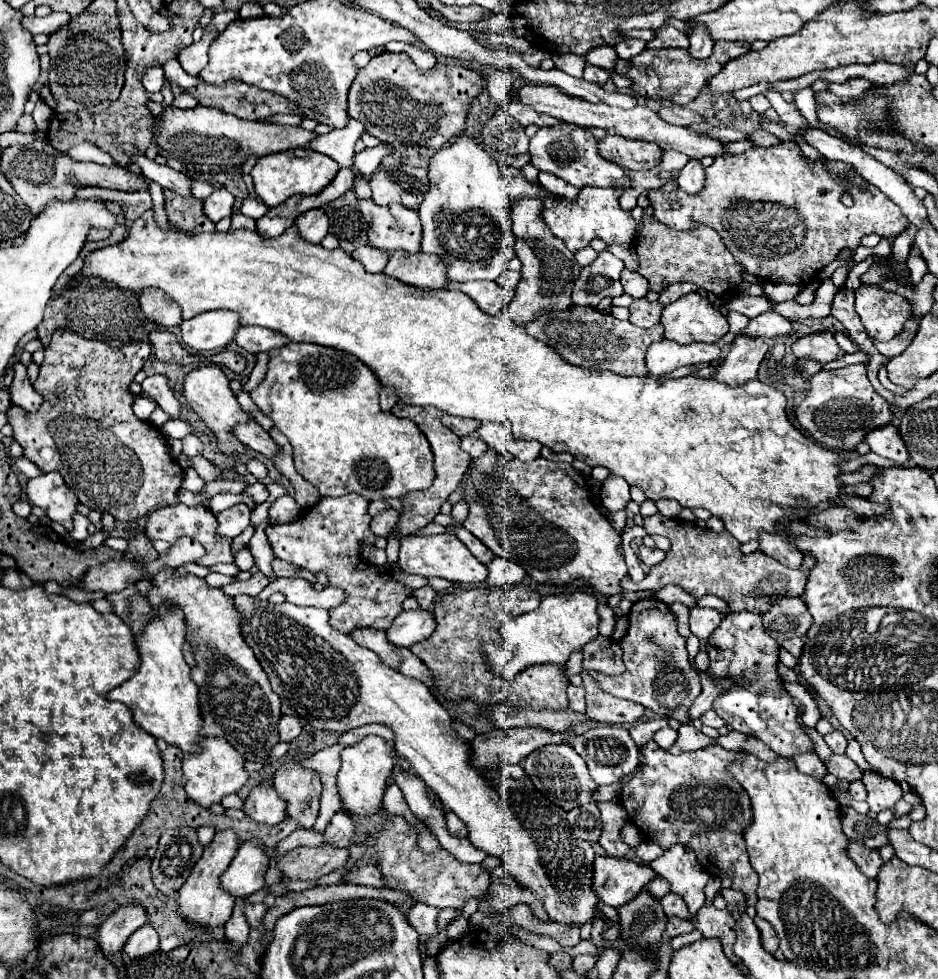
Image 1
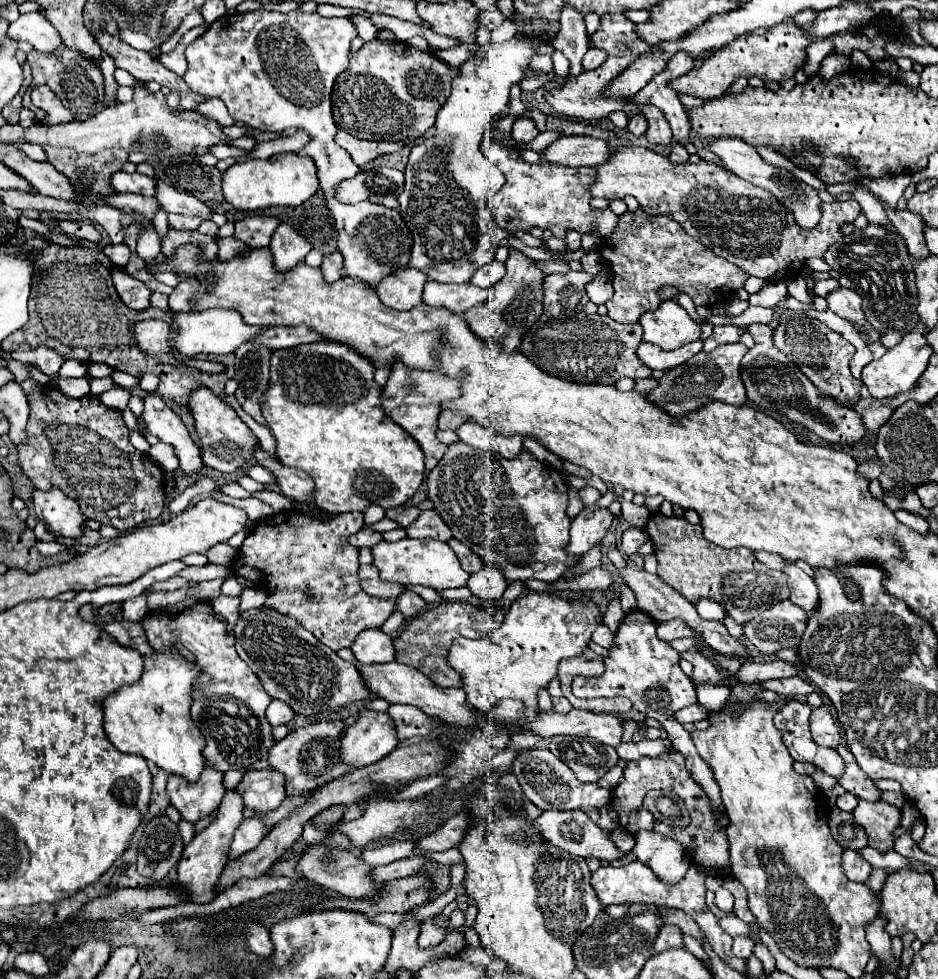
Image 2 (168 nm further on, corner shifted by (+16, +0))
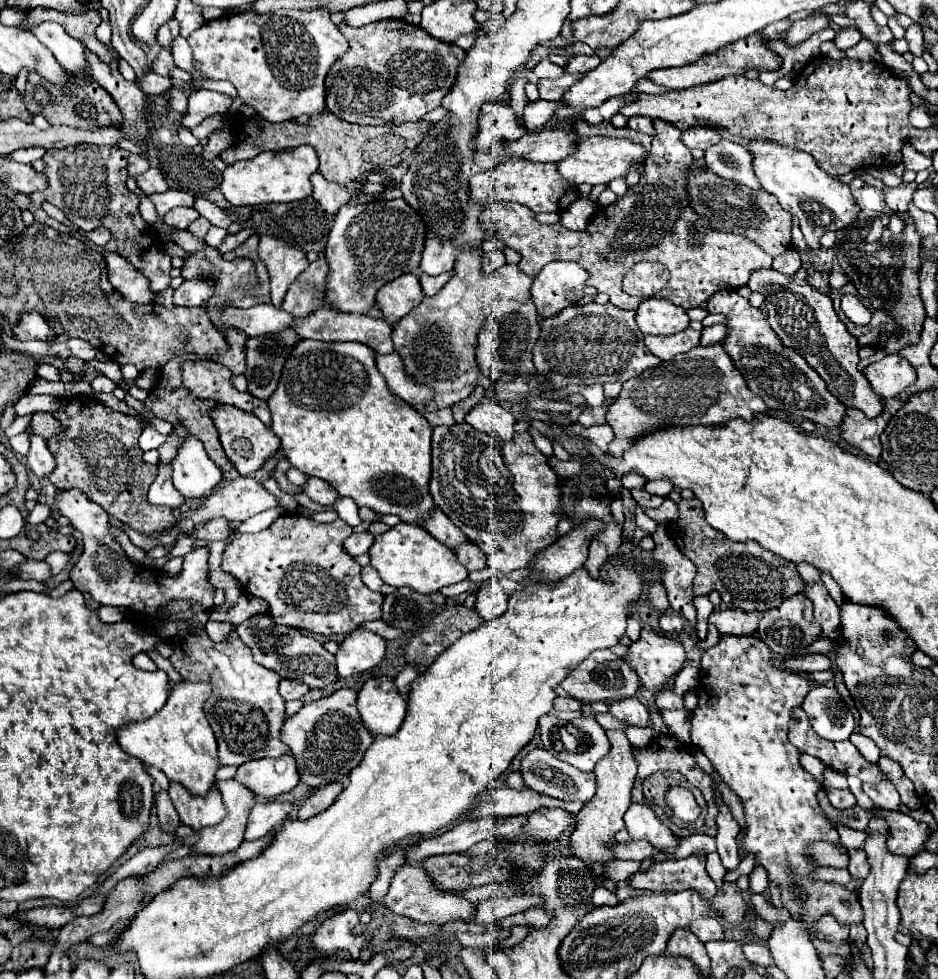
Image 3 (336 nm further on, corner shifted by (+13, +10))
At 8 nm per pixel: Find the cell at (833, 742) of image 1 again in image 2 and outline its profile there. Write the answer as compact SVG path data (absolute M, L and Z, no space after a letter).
M818 706L810 714L810 732L816 744L836 748L840 744L840 728L826 706Z

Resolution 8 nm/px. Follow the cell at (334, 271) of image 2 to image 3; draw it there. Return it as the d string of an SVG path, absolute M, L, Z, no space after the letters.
M319 254L315 262L309 264L309 268L291 284L291 288L285 294L283 308L287 308L293 316L305 316L311 310L323 306L323 300L315 300L315 294L319 290L325 290L327 280L327 260L325 254Z

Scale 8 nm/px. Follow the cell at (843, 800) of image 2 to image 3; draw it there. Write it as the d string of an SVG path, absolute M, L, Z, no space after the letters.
M827 788L827 798L835 808L851 808L855 806L855 796L851 790L835 790L835 788Z

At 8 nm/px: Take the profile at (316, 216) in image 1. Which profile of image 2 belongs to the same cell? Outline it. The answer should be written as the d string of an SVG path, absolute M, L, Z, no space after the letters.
M280 224L272 236L268 250L272 252L274 268L278 272L288 272L304 260L312 246L290 224Z

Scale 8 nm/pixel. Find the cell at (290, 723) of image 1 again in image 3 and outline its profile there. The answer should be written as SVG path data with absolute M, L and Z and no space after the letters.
M281 680L281 684L279 684L279 692L281 692L281 698L287 702L287 700L301 700L309 690L307 690L307 686L303 686L301 682Z

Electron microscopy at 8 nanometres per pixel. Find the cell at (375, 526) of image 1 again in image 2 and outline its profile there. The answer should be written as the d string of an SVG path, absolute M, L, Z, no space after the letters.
M366 528L366 530L360 530L360 532L352 534L348 542L352 542L352 546L360 550L360 548L372 548L372 546L376 546L380 540L382 540L382 534L380 534L380 532L374 532L374 530Z

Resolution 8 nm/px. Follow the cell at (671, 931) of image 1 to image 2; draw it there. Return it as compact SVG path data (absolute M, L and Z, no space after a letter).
M666 924L658 932L658 938L654 942L654 950L664 952L664 950L670 950L670 948L684 948L684 942L682 942L680 928Z

